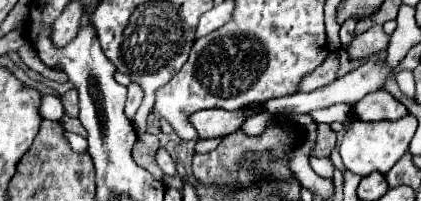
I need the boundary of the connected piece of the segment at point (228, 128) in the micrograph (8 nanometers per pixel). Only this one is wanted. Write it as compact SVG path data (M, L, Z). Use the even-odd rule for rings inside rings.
M223 108L199 110L191 116L191 124L197 128L199 138L221 138L237 132L243 122L251 116L263 114L263 108L255 108L255 112L247 112L247 108L239 108L235 112L227 112Z

